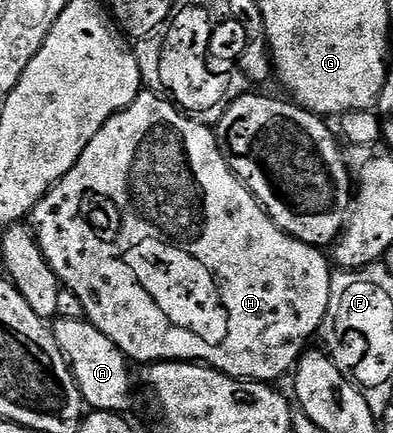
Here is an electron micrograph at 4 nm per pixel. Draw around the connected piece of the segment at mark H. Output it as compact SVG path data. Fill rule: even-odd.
M142 92L137 95L132 104L125 110L121 110L114 118L109 118L103 124L103 128L99 128L97 135L90 140L87 148L79 156L79 160L71 168L71 172L67 172L62 178L54 184L52 190L46 194L45 199L35 207L31 215L31 229L35 235L35 241L39 244L39 248L43 252L43 256L47 260L47 264L53 271L57 273L58 280L61 281L64 289L75 292L75 296L79 296L79 300L83 300L83 308L85 309L85 318L93 323L95 328L99 328L99 332L103 332L103 336L107 336L114 342L123 353L125 357L132 360L134 363L148 364L150 362L199 362L207 366L212 366L214 370L221 370L225 374L230 374L233 378L244 378L250 382L267 382L270 384L276 383L276 378L281 378L285 373L288 375L290 371L296 367L298 358L301 357L303 351L306 349L309 337L316 335L321 329L325 313L327 312L327 304L331 296L331 280L334 276L334 271L329 270L331 262L328 257L325 258L320 249L315 246L308 246L303 240L291 237L287 232L283 232L271 220L271 216L266 210L255 200L253 193L248 190L239 180L239 176L235 176L235 172L227 164L227 160L223 156L223 152L217 143L217 135L212 129L209 130L203 123L199 122L196 117L188 118L183 114L177 106L174 105L170 99L161 97L160 94L152 92Z

